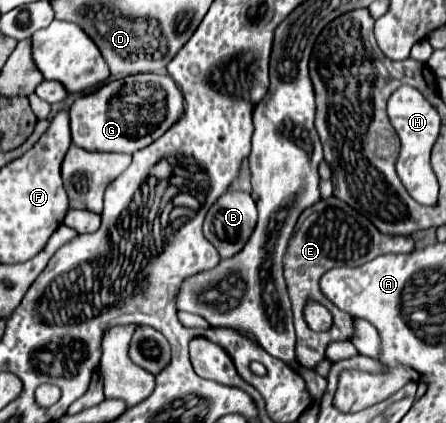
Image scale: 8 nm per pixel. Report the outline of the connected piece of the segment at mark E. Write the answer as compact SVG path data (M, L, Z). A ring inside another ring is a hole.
M328 197L328 199L320 199L318 203L314 203L312 207L308 207L300 219L298 225L294 229L294 235L290 239L290 247L288 253L284 257L284 277L288 283L288 293L292 299L292 311L294 311L294 327L296 327L296 359L302 367L306 369L316 369L316 365L324 359L324 351L328 347L328 343L332 341L346 341L352 335L352 317L344 311L340 311L330 299L326 299L320 291L320 277L330 271L332 267L358 267L364 265L372 259L376 259L378 255L384 253L410 253L414 249L414 241L410 235L402 235L402 237L388 237L384 233L380 233L372 221L368 221L368 217L364 217L362 213L358 213L356 209L352 209L350 205L346 205L344 201L336 199L336 197ZM308 299L316 299L318 303L322 303L324 307L328 307L328 311L334 315L334 325L330 327L330 331L324 333L314 333L306 327L304 323L304 303Z

